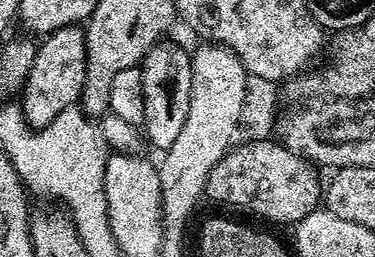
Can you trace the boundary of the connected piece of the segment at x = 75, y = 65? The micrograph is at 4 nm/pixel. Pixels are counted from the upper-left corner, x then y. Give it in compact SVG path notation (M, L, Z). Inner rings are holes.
M68 25L48 34L42 41L45 42L37 45L37 58L35 63L31 63L31 71L19 97L19 108L25 114L29 128L34 131L47 127L64 109L76 106L80 102L87 71L84 28Z

